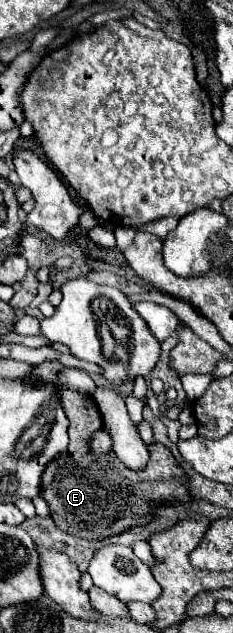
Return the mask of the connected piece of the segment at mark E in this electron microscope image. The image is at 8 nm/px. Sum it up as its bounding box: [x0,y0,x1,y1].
[39,386,191,540]

